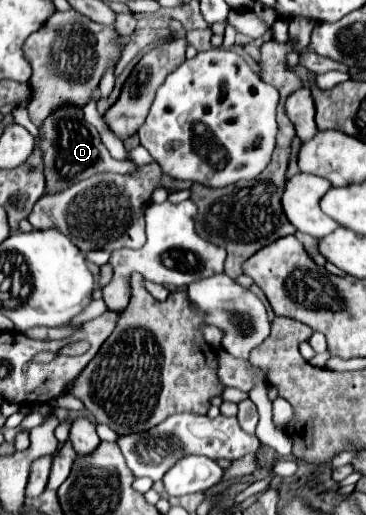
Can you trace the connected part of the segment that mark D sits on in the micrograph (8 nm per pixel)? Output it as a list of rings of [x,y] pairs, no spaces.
[[[61,105],[55,109],[49,117],[43,119],[43,125],[39,127],[41,139],[37,141],[39,151],[43,153],[43,165],[45,165],[45,193],[61,193],[63,189],[69,189],[71,185],[77,185],[79,181],[93,177],[95,173],[113,171],[119,175],[129,175],[139,169],[133,161],[117,161],[109,155],[107,147],[103,145],[99,131],[85,121],[83,109],[75,105]]]

